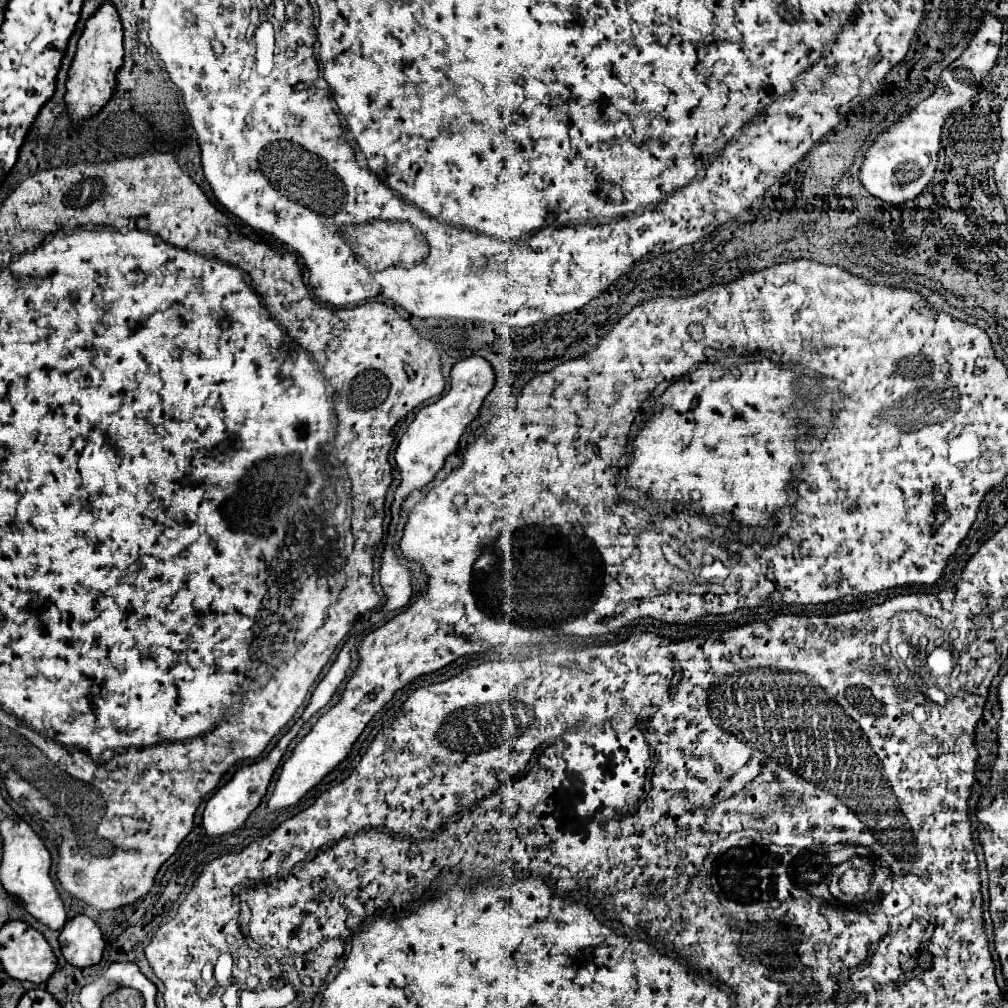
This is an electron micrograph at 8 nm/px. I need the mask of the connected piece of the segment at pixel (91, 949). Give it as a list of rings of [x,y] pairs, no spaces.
[[[77,915],[61,929],[59,945],[69,965],[91,967],[101,961],[105,941],[93,919],[87,915]]]

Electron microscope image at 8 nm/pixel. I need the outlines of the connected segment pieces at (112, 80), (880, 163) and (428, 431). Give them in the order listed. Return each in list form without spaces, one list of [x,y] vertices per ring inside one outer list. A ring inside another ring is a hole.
[[[103,3],[89,17],[83,35],[79,37],[75,59],[69,67],[65,105],[73,123],[97,115],[113,97],[117,85],[117,71],[123,67],[123,55],[123,25],[117,15],[117,7],[113,3]]]
[[[985,11],[981,25],[975,31],[973,39],[969,41],[963,55],[941,71],[935,91],[925,101],[917,103],[913,109],[901,115],[891,127],[887,127],[883,133],[877,135],[877,139],[865,153],[865,161],[859,169],[859,181],[873,197],[899,205],[903,201],[915,199],[927,187],[937,167],[937,153],[941,147],[941,127],[949,113],[953,113],[957,107],[965,105],[979,93],[981,79],[995,65],[1001,45],[1001,31],[1003,23],[999,21],[999,17],[991,11]]]
[[[467,357],[453,365],[451,389],[447,391],[447,395],[443,395],[439,401],[423,407],[417,413],[415,421],[401,437],[401,443],[395,451],[395,459],[401,467],[401,485],[395,493],[395,501],[391,507],[391,511],[397,511],[393,517],[399,515],[401,503],[409,497],[409,493],[419,487],[425,487],[435,477],[435,473],[443,467],[445,457],[457,449],[465,427],[479,415],[481,403],[491,389],[493,389],[493,369],[483,357]]]

